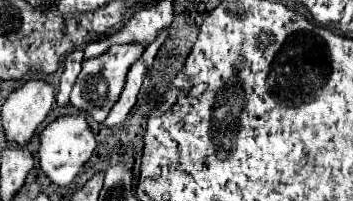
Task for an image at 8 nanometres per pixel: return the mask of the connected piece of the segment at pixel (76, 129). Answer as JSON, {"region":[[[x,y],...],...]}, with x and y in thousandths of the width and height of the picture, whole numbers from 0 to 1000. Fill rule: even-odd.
{"region":[[[184,572],[156,592],[116,652],[110,701],[116,701],[110,821],[133,871],[133,891],[156,920],[201,920],[275,731],[275,701],[235,572]]]}

